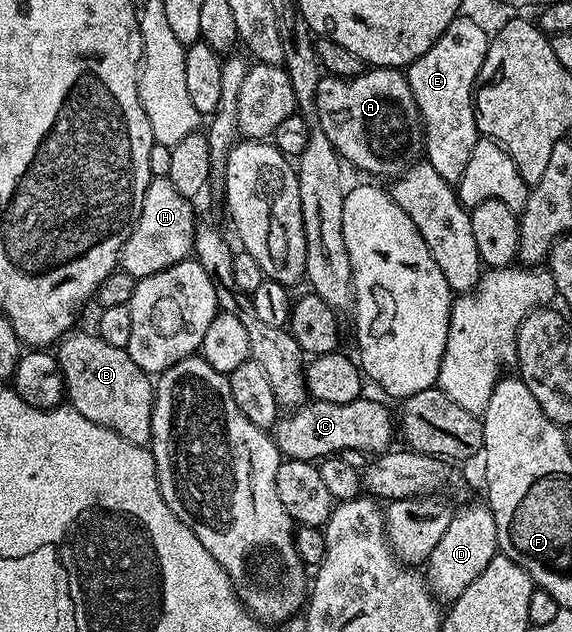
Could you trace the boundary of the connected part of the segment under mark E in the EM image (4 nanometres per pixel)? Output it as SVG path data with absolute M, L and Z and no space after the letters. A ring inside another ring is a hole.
M457 16L434 40L434 44L418 60L407 67L406 77L410 84L410 92L414 92L414 100L418 104L420 119L424 121L424 148L426 160L442 176L442 180L453 184L459 182L466 163L470 161L470 152L474 148L478 137L476 128L476 107L474 95L476 92L476 77L486 60L486 52L490 41L489 31L484 31L472 18Z

